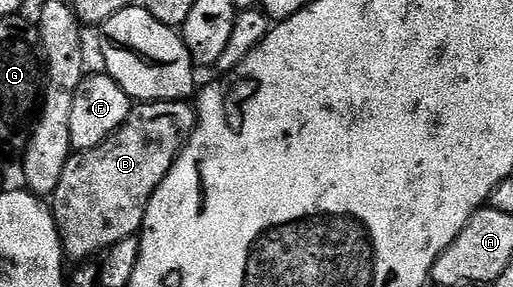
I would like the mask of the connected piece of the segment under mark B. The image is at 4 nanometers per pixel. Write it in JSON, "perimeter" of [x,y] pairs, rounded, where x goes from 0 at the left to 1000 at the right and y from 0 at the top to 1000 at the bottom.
{"perimeter":[[[347,352],[343,359],[267,359],[253,383],[248,422],[236,446],[224,460],[209,491],[201,491],[185,519],[175,526],[152,526],[136,537],[131,575],[123,589],[123,617],[115,617],[115,645],[105,659],[99,683],[99,732],[103,739],[103,767],[111,787],[111,808],[119,829],[119,868],[127,878],[127,899],[135,909],[173,909],[199,875],[211,878],[222,864],[228,847],[236,847],[244,833],[253,833],[273,808],[275,787],[283,777],[283,718],[294,700],[294,686],[302,672],[302,659],[310,659],[310,645],[326,617],[326,603],[337,585],[337,568],[353,540],[353,523],[366,498],[376,456],[384,443],[382,383],[366,355]]]}

